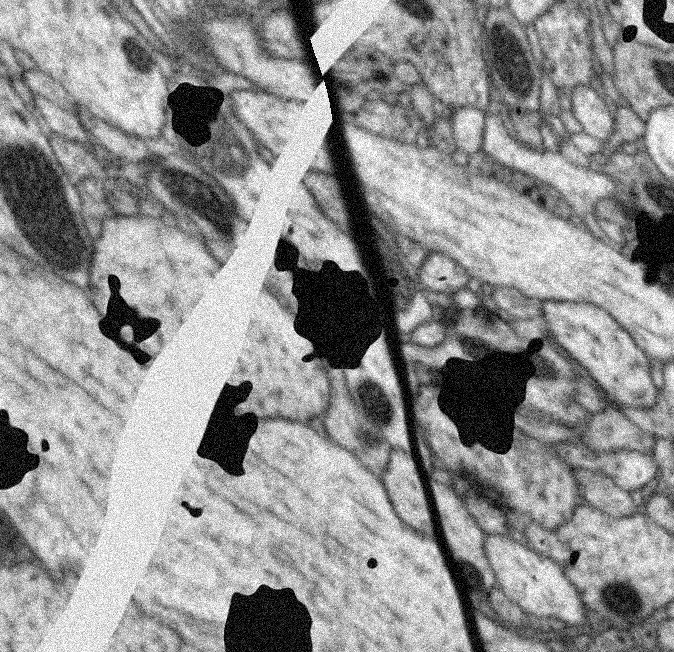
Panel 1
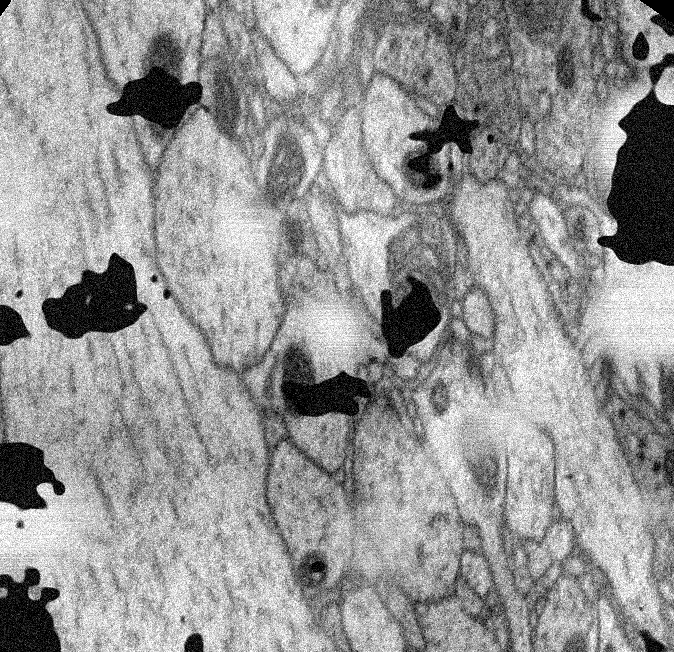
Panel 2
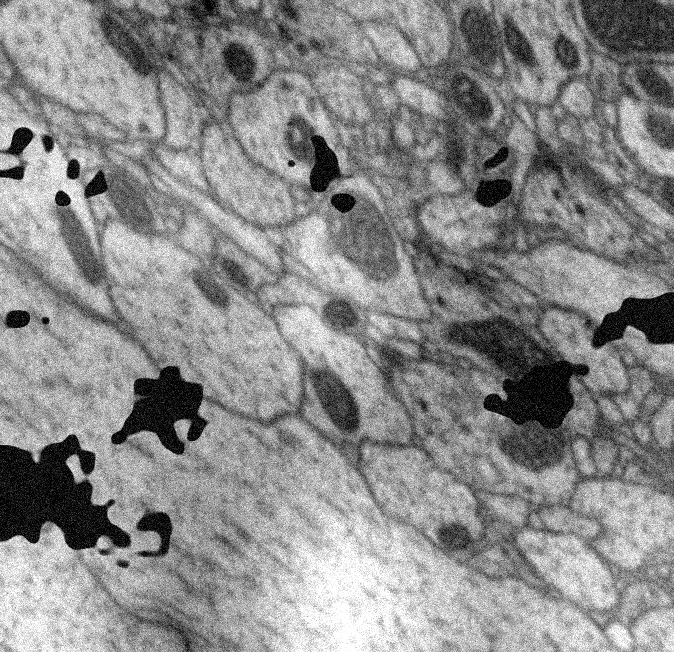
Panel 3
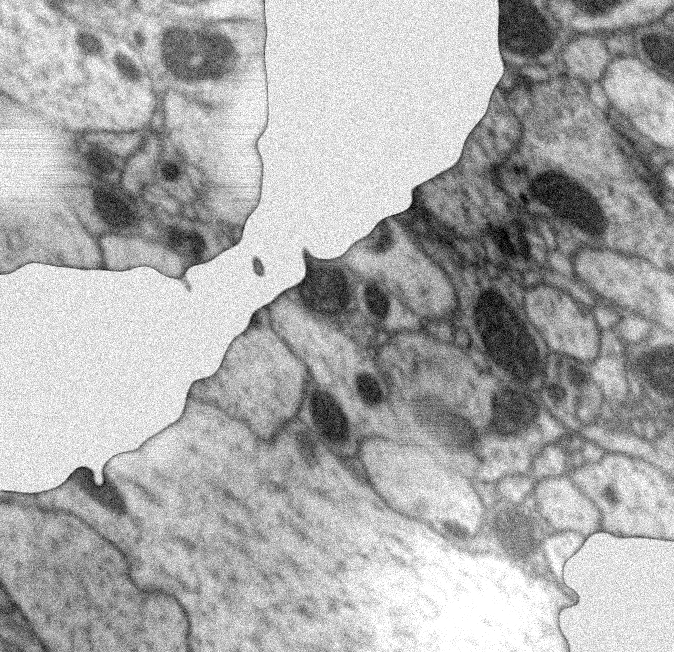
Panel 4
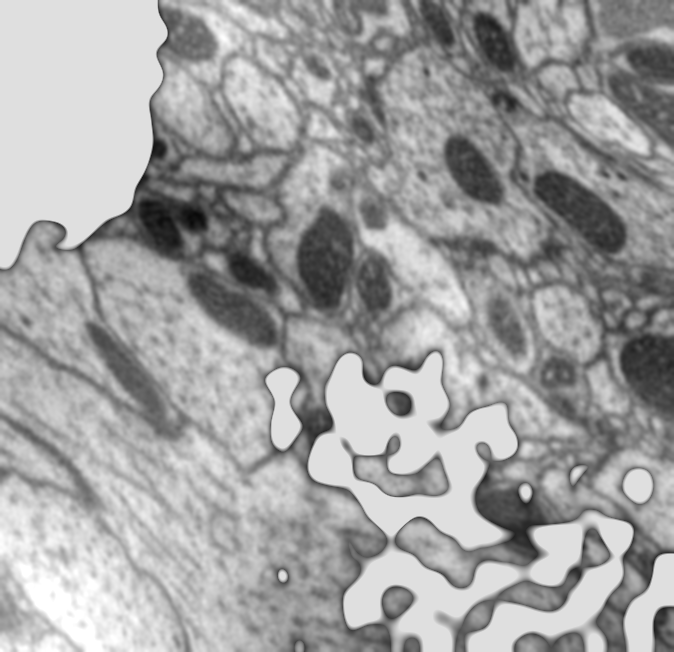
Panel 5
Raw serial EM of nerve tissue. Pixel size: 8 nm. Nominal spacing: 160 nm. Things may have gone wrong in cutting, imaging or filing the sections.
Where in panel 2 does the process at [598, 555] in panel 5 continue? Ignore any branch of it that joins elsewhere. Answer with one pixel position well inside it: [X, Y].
[376, 638]

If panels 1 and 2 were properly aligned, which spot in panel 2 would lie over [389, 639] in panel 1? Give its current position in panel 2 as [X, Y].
[178, 578]

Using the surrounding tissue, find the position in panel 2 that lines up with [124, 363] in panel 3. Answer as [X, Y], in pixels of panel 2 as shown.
[131, 237]

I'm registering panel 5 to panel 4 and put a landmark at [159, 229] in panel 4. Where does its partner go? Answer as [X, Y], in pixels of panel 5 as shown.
[155, 228]

